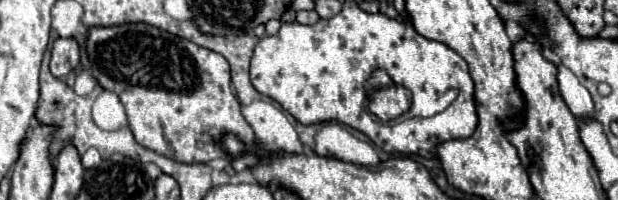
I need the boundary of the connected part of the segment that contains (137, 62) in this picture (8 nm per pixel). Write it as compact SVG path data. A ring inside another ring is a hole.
M140 22L88 28L86 52L92 66L90 68L92 76L104 90L118 94L120 102L124 104L130 130L138 140L138 144L168 158L174 158L178 162L190 162L190 164L208 162L214 158L226 158L226 154L218 146L220 136L226 132L236 134L248 148L256 144L250 124L240 114L240 102L230 92L230 66L226 58L222 58L220 54L196 46L190 40L182 40L182 50L180 50L178 36Z

